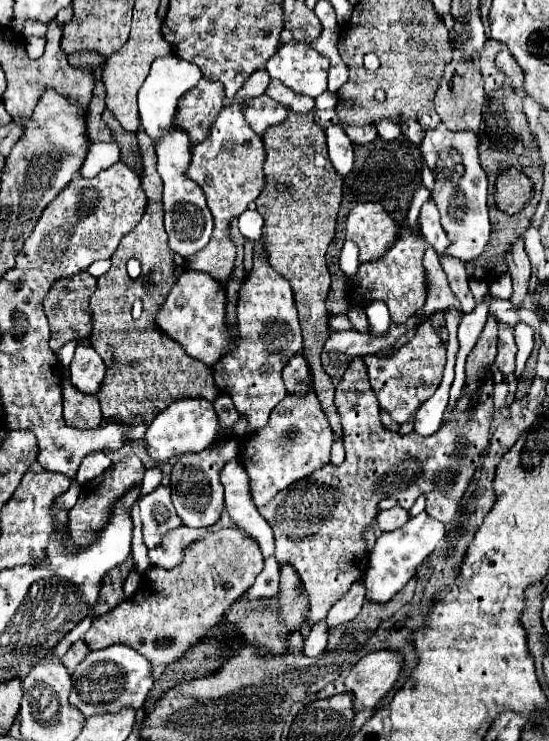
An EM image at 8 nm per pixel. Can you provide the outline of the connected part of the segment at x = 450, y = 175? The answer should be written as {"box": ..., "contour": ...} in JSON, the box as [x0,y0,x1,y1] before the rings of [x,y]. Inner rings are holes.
{"box":[421,123,491,261],"contour":[[[439,123],[435,129],[429,129],[421,145],[423,159],[427,161],[435,177],[431,197],[439,207],[441,225],[451,239],[447,255],[463,261],[479,257],[491,233],[491,223],[487,215],[487,175],[479,165],[477,145],[479,139],[475,133],[449,131],[443,123]]]}

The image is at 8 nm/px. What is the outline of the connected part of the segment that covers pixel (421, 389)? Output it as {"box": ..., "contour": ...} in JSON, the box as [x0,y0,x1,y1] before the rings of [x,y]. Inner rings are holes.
{"box":[363,319,445,425],"contour":[[[425,319],[421,321],[415,337],[409,343],[405,343],[401,349],[393,351],[391,355],[377,357],[377,359],[373,359],[373,355],[367,355],[363,357],[363,361],[365,361],[367,375],[379,399],[381,409],[385,409],[393,417],[393,421],[403,425],[413,419],[419,405],[427,401],[439,387],[443,367],[445,367],[445,345],[435,335],[431,321]]]}

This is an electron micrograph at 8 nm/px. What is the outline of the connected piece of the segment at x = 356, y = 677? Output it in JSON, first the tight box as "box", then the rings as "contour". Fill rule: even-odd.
{"box":[345,651,403,713],"contour":[[[391,651],[365,655],[347,675],[345,687],[353,697],[353,713],[375,709],[385,693],[393,687],[403,669],[403,659]]]}

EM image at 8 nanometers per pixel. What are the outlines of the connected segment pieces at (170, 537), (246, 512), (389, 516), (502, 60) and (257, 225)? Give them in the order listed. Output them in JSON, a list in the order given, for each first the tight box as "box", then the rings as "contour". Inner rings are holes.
[{"box":[149,527,207,569],"contour":[[[177,527],[171,533],[167,533],[163,537],[163,541],[149,551],[149,559],[153,565],[159,565],[163,569],[173,569],[181,563],[183,559],[183,549],[197,541],[199,537],[203,537],[207,533],[207,529],[191,529],[191,527]]]},{"box":[221,457,273,557],"contour":[[[236,457],[228,462],[221,471],[221,485],[225,489],[225,507],[239,529],[251,535],[265,557],[273,555],[273,533],[267,521],[255,509],[251,501],[251,487],[247,481],[247,471]]]},{"box":[375,507,409,531],"contour":[[[393,507],[387,511],[379,511],[375,517],[375,523],[381,531],[391,531],[391,529],[399,529],[409,521],[409,511],[403,507]]]},{"box":[495,49,523,89],"contour":[[[503,49],[503,51],[497,53],[495,63],[497,63],[497,67],[505,73],[505,77],[509,79],[509,85],[511,85],[513,89],[521,89],[521,87],[523,87],[523,71],[519,69],[517,61],[511,57],[511,53],[509,53],[507,49]]]},{"box":[239,209,263,241],"contour":[[[247,209],[239,217],[239,231],[247,239],[259,239],[259,241],[263,241],[261,239],[261,227],[263,227],[263,217],[255,209]]]}]

